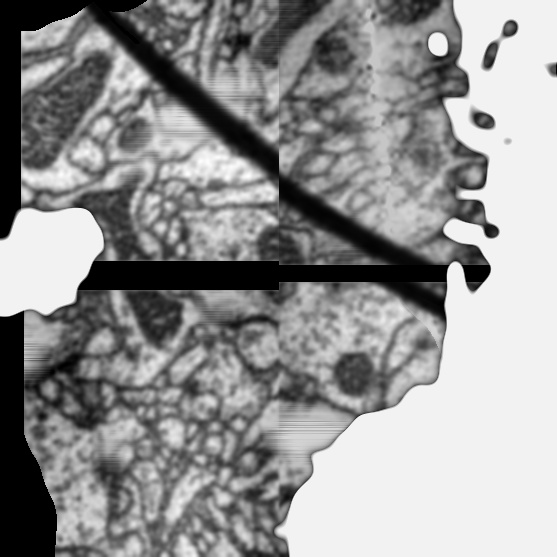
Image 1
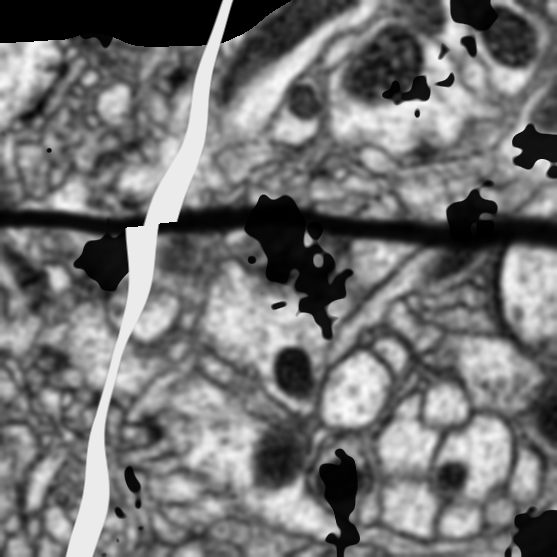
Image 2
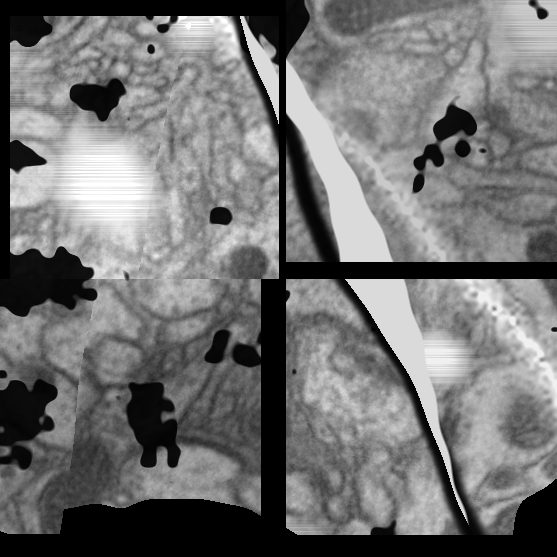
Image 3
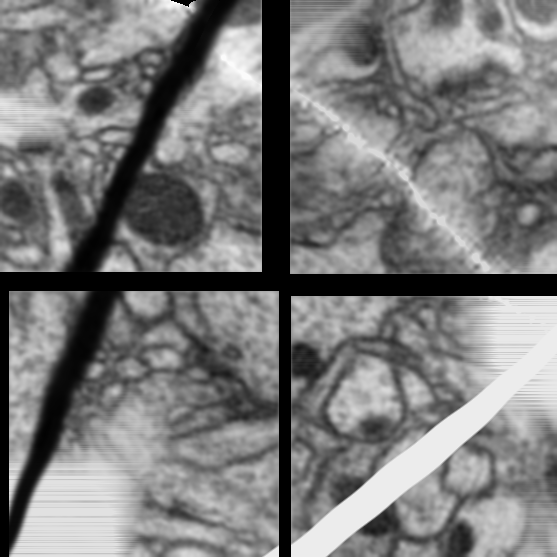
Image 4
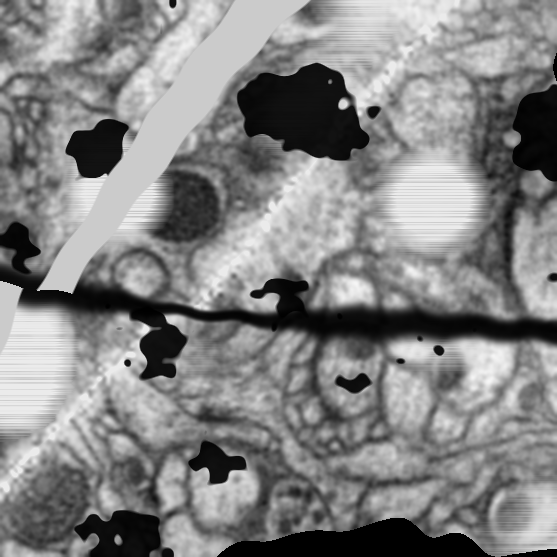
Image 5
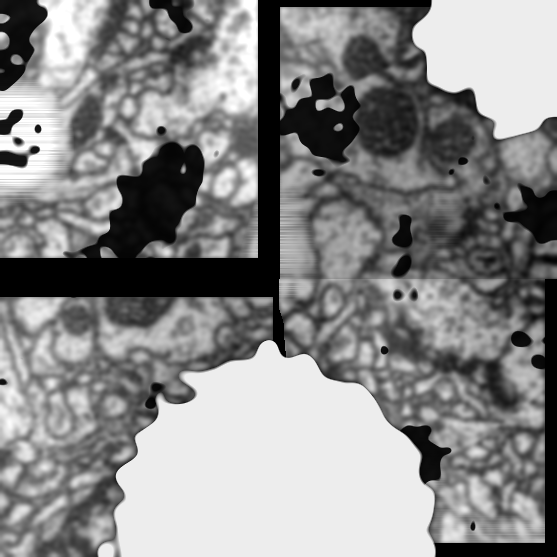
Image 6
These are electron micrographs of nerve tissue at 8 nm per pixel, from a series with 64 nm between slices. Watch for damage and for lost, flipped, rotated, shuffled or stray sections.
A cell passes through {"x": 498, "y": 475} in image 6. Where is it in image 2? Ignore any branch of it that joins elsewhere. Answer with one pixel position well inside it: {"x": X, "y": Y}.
{"x": 58, "y": 524}

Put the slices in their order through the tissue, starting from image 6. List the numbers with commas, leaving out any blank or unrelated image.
6, 2, 1, 3, 4, 5

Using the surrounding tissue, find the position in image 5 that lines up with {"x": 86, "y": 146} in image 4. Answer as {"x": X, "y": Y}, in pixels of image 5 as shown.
{"x": 1, "y": 101}

